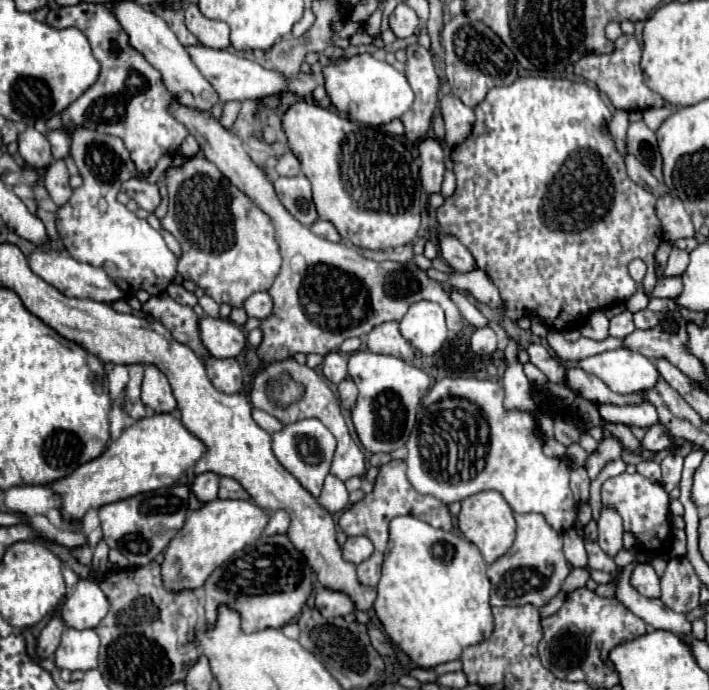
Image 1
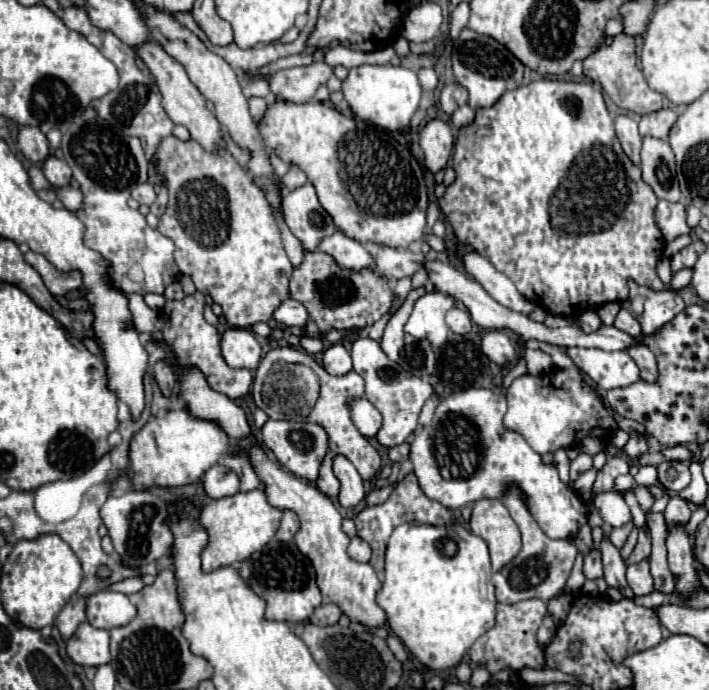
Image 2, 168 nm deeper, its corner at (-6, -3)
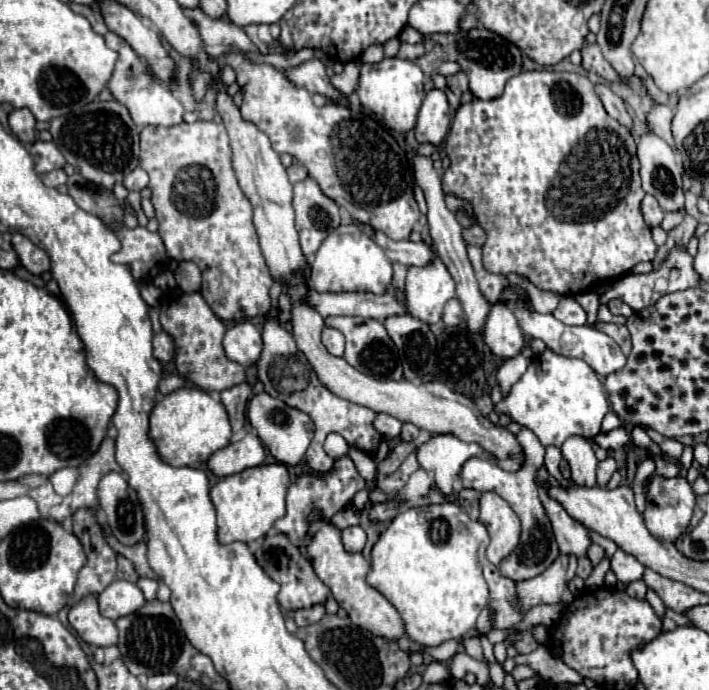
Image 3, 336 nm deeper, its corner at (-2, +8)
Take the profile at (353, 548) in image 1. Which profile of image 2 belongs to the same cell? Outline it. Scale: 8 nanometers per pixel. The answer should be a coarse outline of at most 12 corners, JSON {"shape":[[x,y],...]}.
{"shape":[[360,537],[350,541],[348,555],[356,561],[370,561],[370,545]]}

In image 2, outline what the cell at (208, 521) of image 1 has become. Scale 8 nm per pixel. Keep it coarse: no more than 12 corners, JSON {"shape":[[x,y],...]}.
{"shape":[[264,489],[212,499],[204,571],[248,559],[278,531]]}

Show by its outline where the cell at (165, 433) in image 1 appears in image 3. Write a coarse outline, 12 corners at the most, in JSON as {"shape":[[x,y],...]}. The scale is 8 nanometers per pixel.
{"shape":[[200,388],[166,394],[150,440],[166,464],[202,466],[230,442],[228,414]]}

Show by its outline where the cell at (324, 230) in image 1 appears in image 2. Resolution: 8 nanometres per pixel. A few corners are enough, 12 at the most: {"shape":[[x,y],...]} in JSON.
{"shape":[[342,231],[324,239],[318,249],[340,267],[374,269],[364,245]]}

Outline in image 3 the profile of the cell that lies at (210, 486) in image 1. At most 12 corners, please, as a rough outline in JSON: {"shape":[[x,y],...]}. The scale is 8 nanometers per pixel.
{"shape":[[256,434],[230,442],[208,460],[216,478],[264,460]]}

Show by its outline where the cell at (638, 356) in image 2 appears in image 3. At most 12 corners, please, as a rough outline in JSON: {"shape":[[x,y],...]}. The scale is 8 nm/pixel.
{"shape":[[596,324],[620,344],[626,356],[630,354],[632,342],[626,326],[618,324]]}

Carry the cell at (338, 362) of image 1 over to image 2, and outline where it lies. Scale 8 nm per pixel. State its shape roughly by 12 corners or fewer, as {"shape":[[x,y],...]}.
{"shape":[[342,343],[324,349],[322,365],[330,375],[352,371]]}

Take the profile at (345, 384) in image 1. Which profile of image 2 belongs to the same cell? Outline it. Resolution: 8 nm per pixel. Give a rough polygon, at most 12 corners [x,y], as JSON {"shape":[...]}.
{"shape":[[366,397],[352,403],[358,431],[374,439],[382,425],[380,411]]}

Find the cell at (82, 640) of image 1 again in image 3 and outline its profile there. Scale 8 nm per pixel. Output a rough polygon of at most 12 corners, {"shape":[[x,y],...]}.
{"shape":[[96,596],[74,604],[68,622],[90,646],[118,640],[114,622],[98,612]]}

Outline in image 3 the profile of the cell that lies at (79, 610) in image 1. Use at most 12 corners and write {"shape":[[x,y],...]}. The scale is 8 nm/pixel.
{"shape":[[114,580],[98,594],[102,616],[118,620],[144,604],[142,590]]}

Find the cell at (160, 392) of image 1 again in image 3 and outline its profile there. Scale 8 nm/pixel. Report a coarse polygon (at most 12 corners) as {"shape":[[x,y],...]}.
{"shape":[[166,332],[154,336],[154,358],[162,364],[174,356],[174,342]]}

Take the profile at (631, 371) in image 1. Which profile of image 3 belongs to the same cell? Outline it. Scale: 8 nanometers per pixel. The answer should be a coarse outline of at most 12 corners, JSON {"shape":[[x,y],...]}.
{"shape":[[514,288],[502,304],[528,338],[584,360],[598,376],[618,372],[626,356],[592,326],[566,326],[538,314]]}

